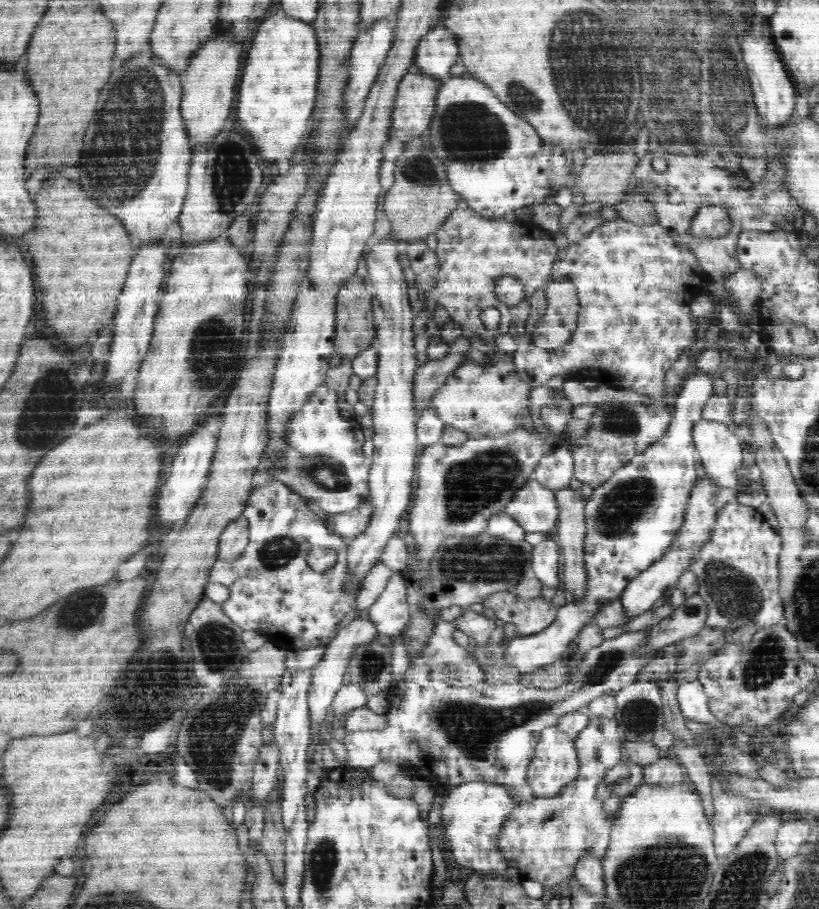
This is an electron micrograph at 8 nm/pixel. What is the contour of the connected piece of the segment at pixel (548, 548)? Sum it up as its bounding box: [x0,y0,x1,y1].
[531,537,560,589]

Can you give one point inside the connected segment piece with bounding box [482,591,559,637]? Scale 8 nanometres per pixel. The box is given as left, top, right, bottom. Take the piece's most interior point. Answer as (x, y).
(531, 616)

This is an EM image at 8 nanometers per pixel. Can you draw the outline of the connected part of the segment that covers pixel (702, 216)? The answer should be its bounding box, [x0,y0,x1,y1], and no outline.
[691,206,731,238]

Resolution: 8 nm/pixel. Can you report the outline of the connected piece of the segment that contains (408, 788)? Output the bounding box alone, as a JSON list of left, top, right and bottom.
[370,761,414,798]

